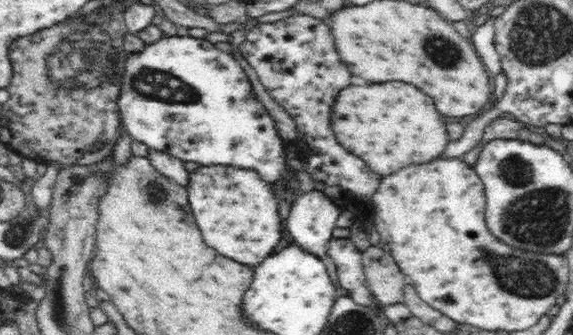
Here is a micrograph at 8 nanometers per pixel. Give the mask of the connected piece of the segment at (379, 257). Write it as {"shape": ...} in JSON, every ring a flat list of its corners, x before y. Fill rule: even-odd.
{"shape":[[372,245,361,252,366,285,383,307,404,301,406,275,385,246]]}

